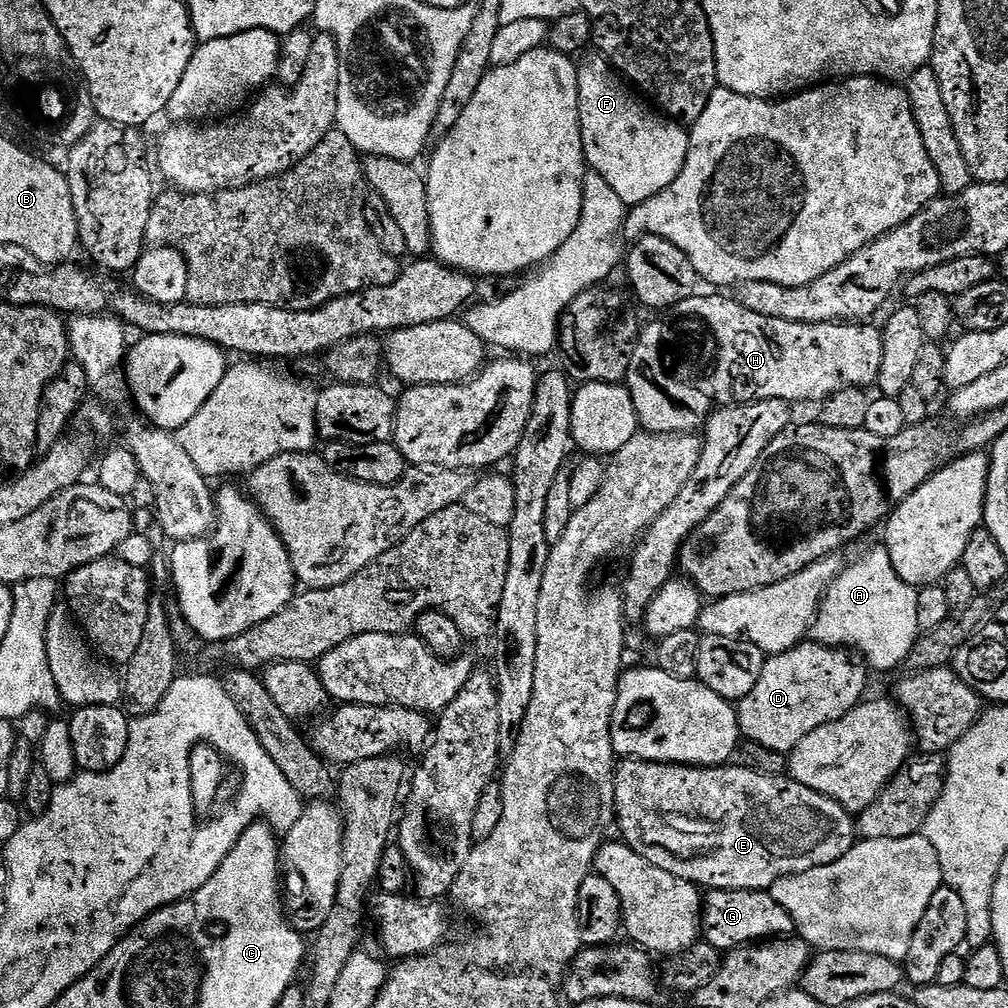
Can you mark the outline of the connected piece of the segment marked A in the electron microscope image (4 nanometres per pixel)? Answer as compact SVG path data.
M883 546L872 548L857 564L849 563L836 581L828 587L820 612L812 624L811 639L818 644L827 644L829 648L847 648L866 658L869 669L888 672L891 668L903 665L910 650L916 644L916 637L921 635L918 626L918 591L911 588L894 570L890 562L888 549Z

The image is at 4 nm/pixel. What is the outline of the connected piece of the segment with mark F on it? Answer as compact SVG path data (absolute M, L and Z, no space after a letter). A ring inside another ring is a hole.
M585 51L579 57L576 73L587 167L595 175L606 178L610 190L614 190L626 206L641 204L666 190L686 162L689 129L649 107L598 51Z

